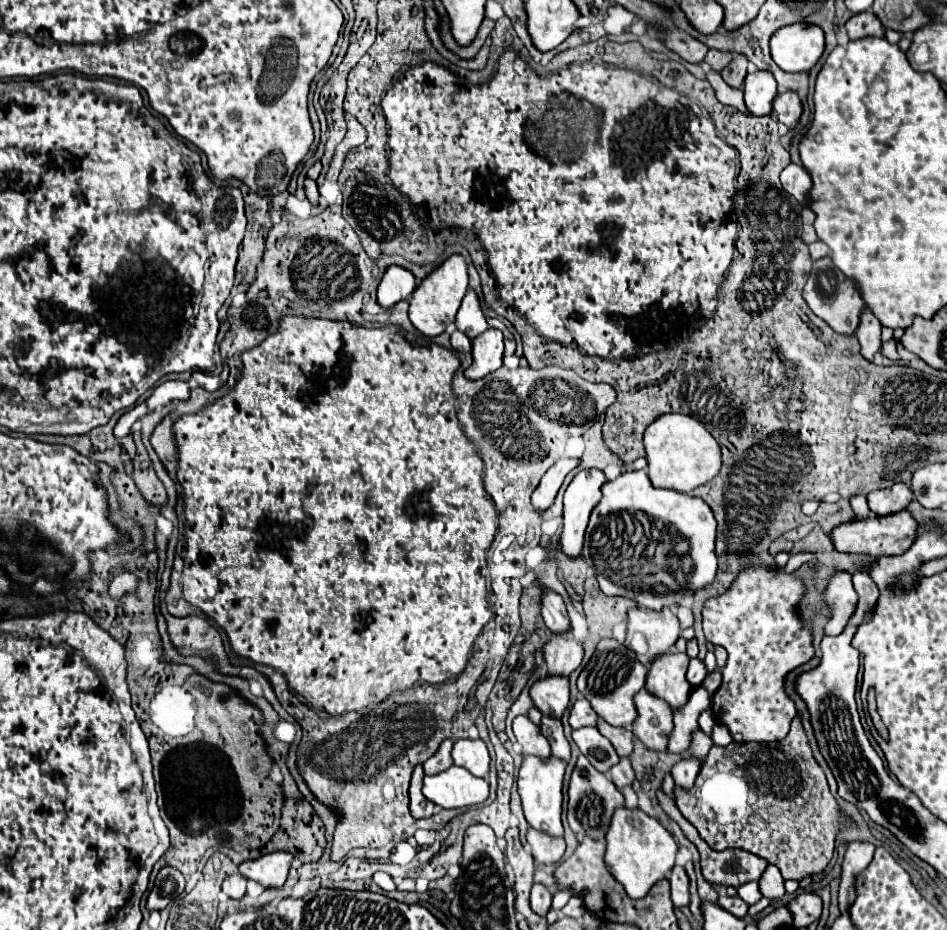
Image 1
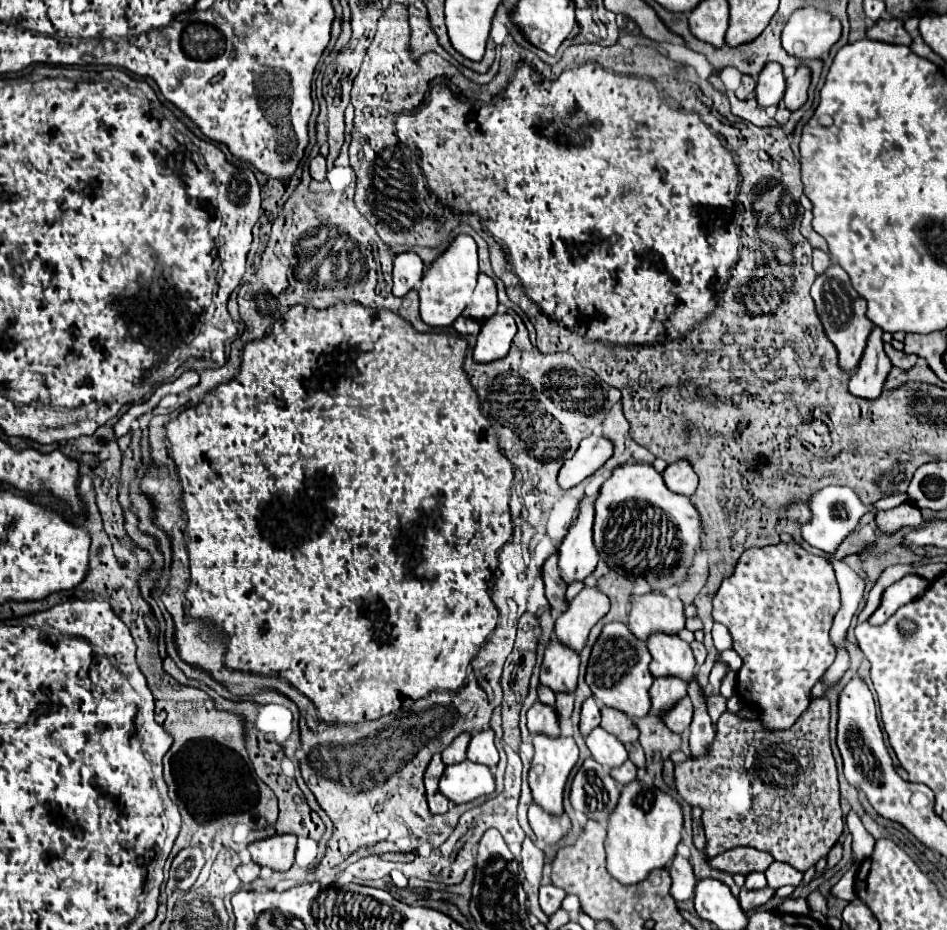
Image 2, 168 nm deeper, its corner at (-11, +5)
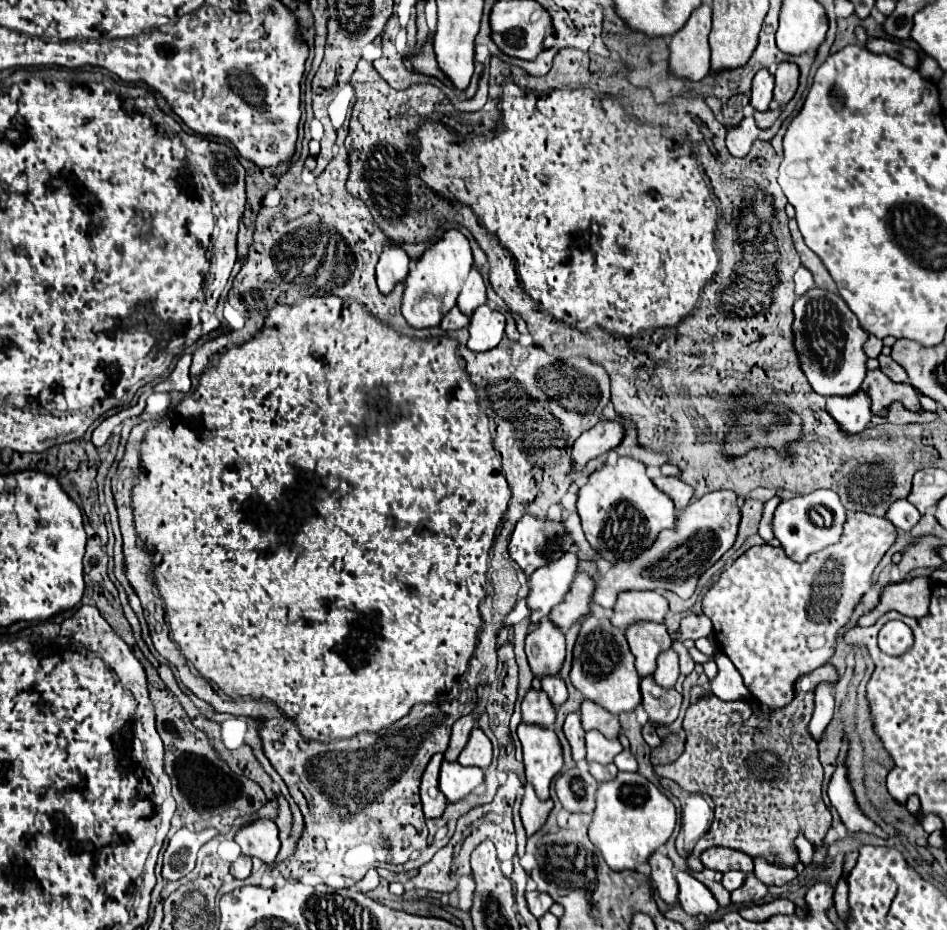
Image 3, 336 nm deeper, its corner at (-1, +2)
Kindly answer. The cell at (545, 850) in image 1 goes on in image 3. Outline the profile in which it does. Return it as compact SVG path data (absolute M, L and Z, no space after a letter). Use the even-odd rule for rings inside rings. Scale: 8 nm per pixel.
M526 782L526 792L522 798L522 806L520 806L520 816L524 822L524 828L528 832L528 836L532 836L536 830L540 830L540 826L546 822L550 810L552 810L552 800L544 800L540 802L540 798L536 798L534 786L530 782Z

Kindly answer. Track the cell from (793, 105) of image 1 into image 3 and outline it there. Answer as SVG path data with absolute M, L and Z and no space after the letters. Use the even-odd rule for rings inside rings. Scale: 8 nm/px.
M780 62L774 78L776 78L774 98L778 102L788 102L794 96L796 88L798 88L798 78L800 78L798 66L792 64L792 62Z

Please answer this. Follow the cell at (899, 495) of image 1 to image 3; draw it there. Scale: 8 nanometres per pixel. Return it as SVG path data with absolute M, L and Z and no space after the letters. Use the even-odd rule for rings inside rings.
M864 512L848 514L840 542L812 554L802 564L792 562L780 548L768 544L752 546L730 568L722 572L718 582L706 592L702 600L704 614L714 624L714 640L718 648L732 660L736 670L742 674L744 684L766 708L782 708L792 700L794 682L822 664L826 664L836 648L836 638L842 628L850 622L850 616L860 598L870 590L872 572L896 540L896 526L878 516ZM824 578L824 586L814 588L814 580Z

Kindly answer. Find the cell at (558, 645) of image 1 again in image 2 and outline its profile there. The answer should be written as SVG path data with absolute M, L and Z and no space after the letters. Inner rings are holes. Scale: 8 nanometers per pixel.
M586 585L572 601L570 609L556 619L556 635L560 643L566 643L572 651L582 651L590 629L610 609L610 601L596 587Z

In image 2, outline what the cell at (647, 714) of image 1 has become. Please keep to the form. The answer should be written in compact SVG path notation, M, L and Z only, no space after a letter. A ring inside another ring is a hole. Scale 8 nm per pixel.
M662 677L654 679L650 687L650 713L656 717L662 717L666 711L670 711L676 701L686 697L686 683L674 677Z

